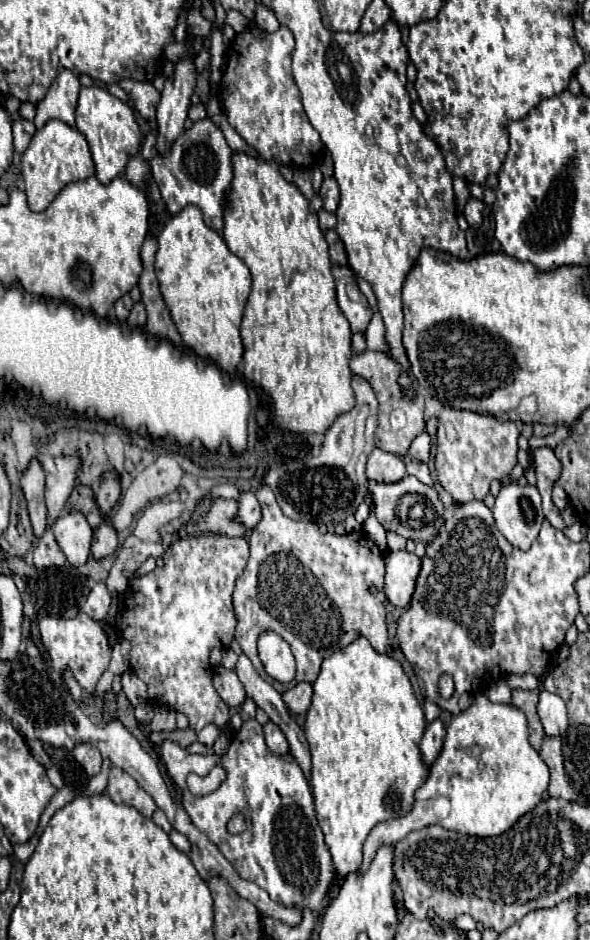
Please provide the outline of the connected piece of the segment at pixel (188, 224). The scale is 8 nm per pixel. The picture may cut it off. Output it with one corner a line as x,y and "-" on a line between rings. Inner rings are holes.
186,206
182,212
166,220
158,236
156,276
162,298
184,344
198,356
212,358
222,370
234,372
242,362
244,352
238,330
250,296
252,278
246,264
204,224
200,208

